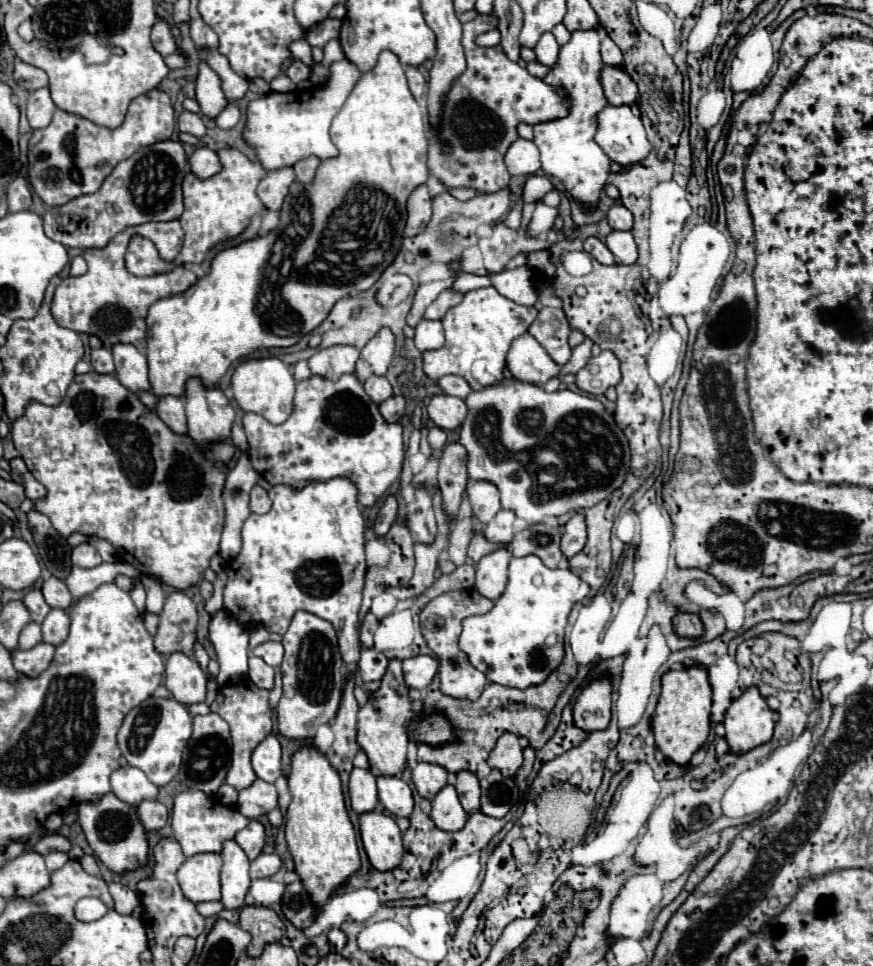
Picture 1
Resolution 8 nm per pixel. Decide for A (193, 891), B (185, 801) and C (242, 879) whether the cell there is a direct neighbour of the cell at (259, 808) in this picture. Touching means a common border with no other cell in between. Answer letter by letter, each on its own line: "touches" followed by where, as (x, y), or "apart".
A: apart
B: touches (242, 813)
C: apart

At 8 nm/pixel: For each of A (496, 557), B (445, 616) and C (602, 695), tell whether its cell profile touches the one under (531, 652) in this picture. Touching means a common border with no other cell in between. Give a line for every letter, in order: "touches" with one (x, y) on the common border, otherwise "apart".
A: touches (507, 579)
B: touches (464, 652)
C: apart

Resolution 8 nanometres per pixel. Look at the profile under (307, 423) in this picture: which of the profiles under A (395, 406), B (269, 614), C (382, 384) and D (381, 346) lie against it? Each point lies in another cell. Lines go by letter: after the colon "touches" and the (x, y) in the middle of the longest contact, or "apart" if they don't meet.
A: touches (384, 417)
B: touches (324, 480)
C: touches (369, 396)
D: touches (357, 379)

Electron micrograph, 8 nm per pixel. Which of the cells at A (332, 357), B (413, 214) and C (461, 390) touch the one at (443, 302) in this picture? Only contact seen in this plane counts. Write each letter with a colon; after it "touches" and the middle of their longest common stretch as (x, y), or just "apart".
A: apart
B: apart
C: apart

